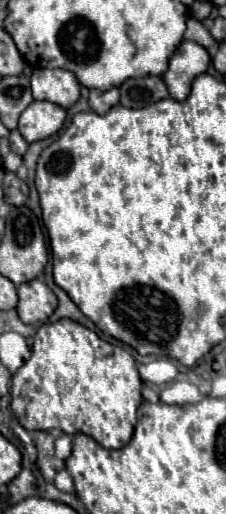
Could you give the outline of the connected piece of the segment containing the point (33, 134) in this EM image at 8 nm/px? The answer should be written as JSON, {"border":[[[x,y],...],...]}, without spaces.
{"border":[[[33,101],[19,117],[19,131],[25,141],[33,143],[55,135],[65,123],[67,111],[51,101]]]}

